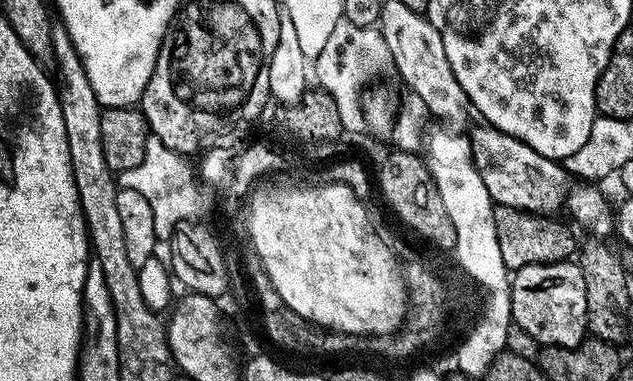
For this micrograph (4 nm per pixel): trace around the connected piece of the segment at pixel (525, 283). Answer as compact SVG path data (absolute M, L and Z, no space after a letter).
M562 260L561 262L553 262L552 264L530 264L524 268L514 269L513 275L510 277L510 292L511 292L511 318L516 329L524 328L533 339L536 340L536 345L546 346L555 344L559 348L572 348L578 344L582 344L585 337L588 335L587 318L586 318L586 288L585 275L579 268L578 263L571 260Z

